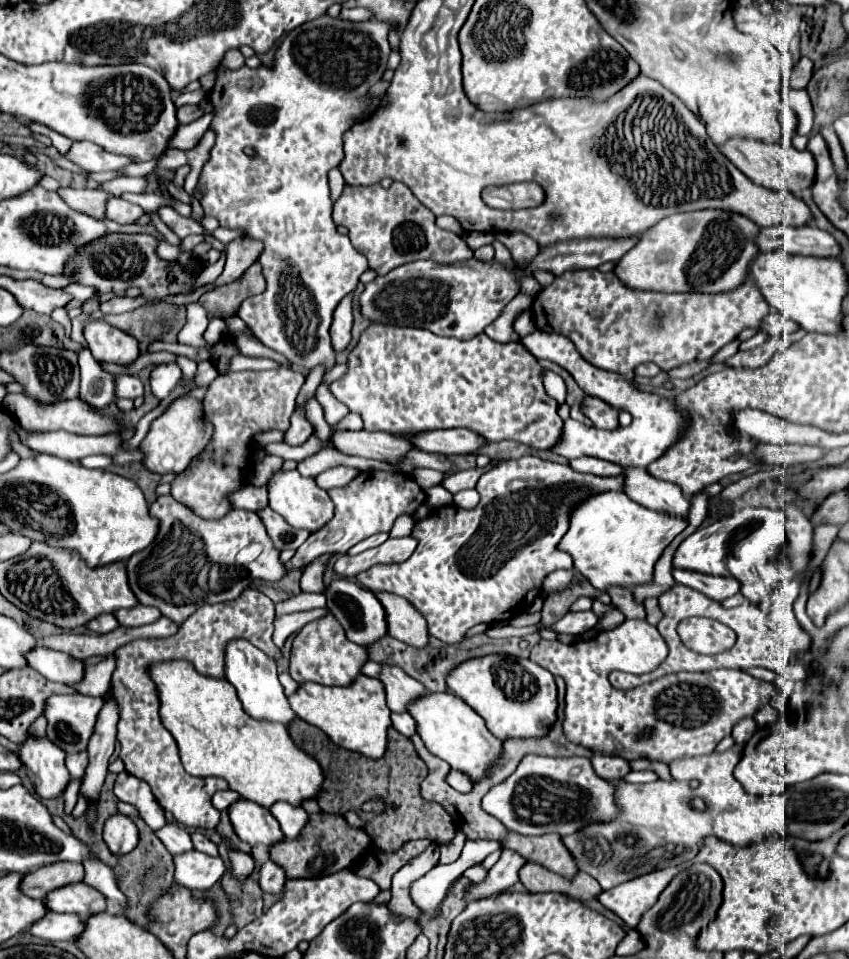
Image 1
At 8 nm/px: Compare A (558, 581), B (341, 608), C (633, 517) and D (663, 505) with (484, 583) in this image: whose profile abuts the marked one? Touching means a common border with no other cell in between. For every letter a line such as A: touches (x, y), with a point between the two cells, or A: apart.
A: touches (551, 572)
B: touches (364, 586)
C: touches (568, 523)
D: touches (622, 482)

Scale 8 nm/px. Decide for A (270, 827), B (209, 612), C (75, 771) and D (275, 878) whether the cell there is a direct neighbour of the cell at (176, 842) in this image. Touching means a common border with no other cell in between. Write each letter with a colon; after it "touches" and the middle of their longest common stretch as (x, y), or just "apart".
A: apart
B: touches (179, 824)
C: apart
D: apart

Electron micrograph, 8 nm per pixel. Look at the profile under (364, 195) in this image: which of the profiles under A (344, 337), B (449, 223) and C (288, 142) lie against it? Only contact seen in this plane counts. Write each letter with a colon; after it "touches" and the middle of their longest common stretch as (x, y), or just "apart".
A: apart
B: touches (444, 228)
C: touches (358, 250)

